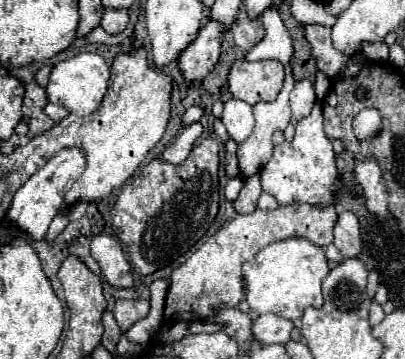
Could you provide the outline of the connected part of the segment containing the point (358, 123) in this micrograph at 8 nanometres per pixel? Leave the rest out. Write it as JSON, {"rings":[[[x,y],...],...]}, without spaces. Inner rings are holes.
{"rings":[[[364,109],[354,119],[354,133],[358,139],[370,139],[380,131],[380,115],[376,109]]]}

